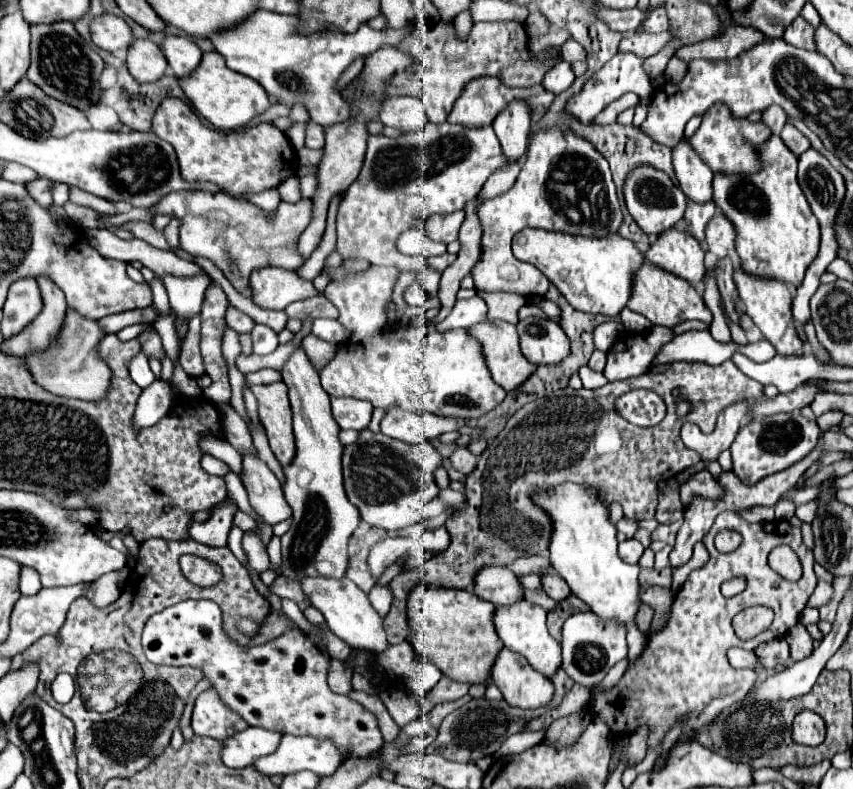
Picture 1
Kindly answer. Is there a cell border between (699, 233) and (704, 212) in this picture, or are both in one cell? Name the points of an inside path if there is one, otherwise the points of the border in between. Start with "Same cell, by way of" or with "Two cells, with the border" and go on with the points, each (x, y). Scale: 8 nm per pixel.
Same cell, by way of (698, 232), (704, 219)

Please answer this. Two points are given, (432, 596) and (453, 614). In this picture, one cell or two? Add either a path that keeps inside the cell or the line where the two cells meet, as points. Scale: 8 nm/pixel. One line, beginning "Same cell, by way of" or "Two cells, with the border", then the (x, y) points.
Same cell, by way of (448, 612)

